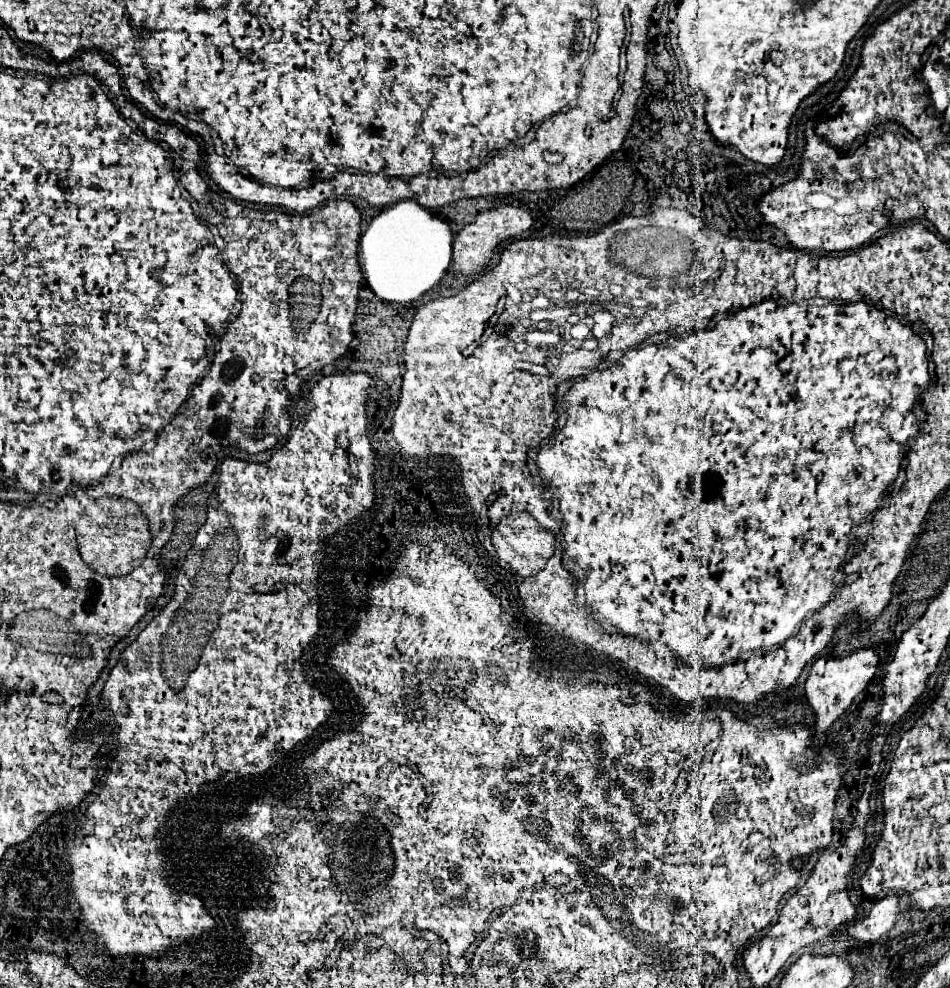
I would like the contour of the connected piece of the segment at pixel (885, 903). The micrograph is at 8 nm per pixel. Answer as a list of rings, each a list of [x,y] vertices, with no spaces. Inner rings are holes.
[[[887,896],[875,902],[865,920],[859,920],[851,926],[851,936],[859,942],[875,942],[895,926],[899,912],[899,896]]]

